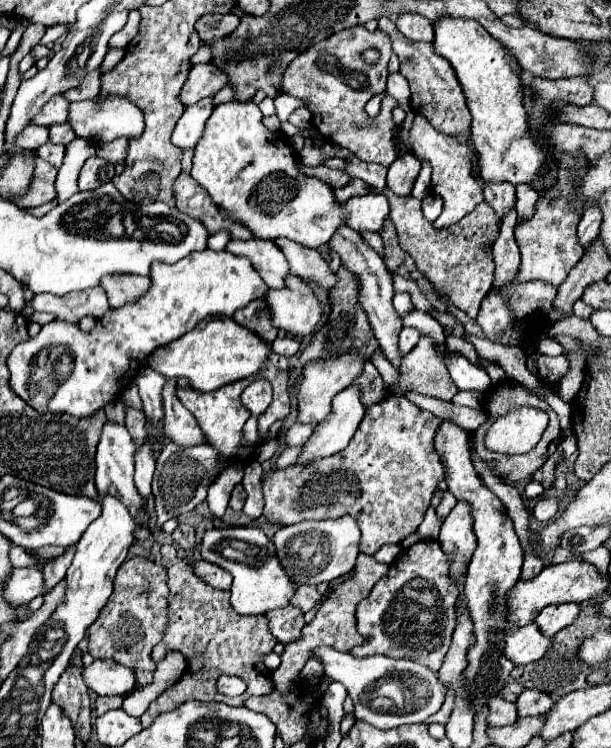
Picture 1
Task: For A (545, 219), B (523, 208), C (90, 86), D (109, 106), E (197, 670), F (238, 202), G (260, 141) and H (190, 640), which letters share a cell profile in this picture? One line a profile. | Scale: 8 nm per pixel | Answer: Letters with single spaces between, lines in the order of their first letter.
A
B
C
D
E H
F G

